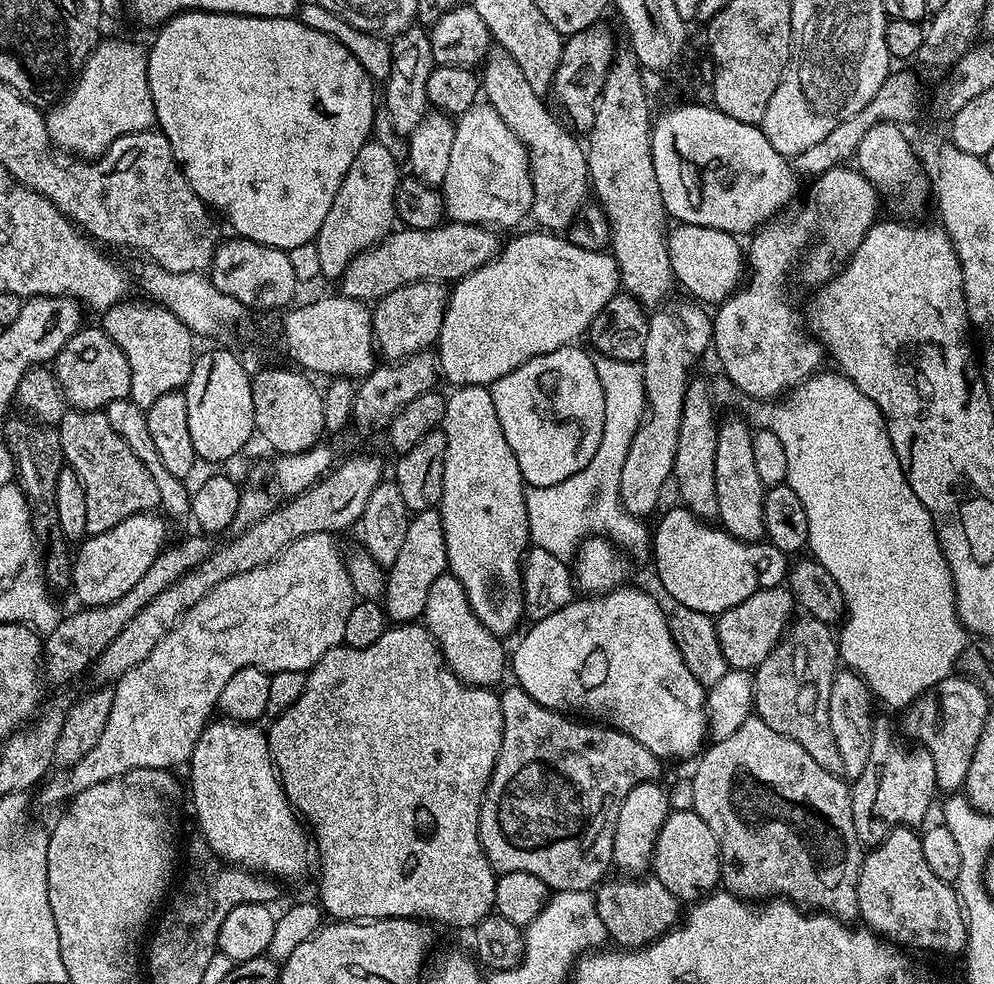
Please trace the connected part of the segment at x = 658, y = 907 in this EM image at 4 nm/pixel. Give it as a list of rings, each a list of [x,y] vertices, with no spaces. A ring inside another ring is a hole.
[[[648,874],[643,878],[620,878],[624,880],[612,879],[605,879],[595,889],[594,895],[598,908],[598,918],[602,918],[602,926],[606,926],[608,940],[611,943],[616,943],[613,945],[619,946],[624,950],[643,948],[645,944],[651,944],[652,941],[660,936],[665,936],[667,932],[671,932],[673,928],[677,927],[678,921],[682,916],[681,901],[677,900],[674,894],[670,894],[670,890],[666,890],[666,886],[662,886],[662,882],[658,882],[655,875]]]

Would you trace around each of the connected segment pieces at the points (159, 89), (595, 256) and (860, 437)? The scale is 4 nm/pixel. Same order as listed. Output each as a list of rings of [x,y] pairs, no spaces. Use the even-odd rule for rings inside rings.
[[[179,12],[171,20],[164,21],[159,25],[156,37],[153,38],[152,44],[148,48],[148,81],[150,82],[150,98],[154,98],[154,110],[156,111],[156,124],[159,131],[164,133],[164,137],[170,142],[170,150],[174,154],[176,161],[180,163],[182,174],[186,178],[186,182],[190,182],[190,186],[194,190],[194,194],[198,194],[198,198],[209,209],[215,210],[217,213],[225,212],[228,215],[228,224],[233,228],[237,237],[245,240],[253,240],[254,242],[262,242],[266,246],[274,246],[285,250],[293,250],[292,248],[300,248],[303,244],[311,245],[315,241],[318,230],[322,226],[322,222],[326,222],[326,213],[330,210],[330,202],[334,202],[334,194],[338,194],[338,186],[342,186],[342,178],[346,178],[346,170],[350,170],[350,162],[354,162],[354,158],[358,155],[358,150],[362,150],[362,146],[369,143],[372,132],[372,123],[376,120],[376,108],[378,112],[378,92],[374,87],[374,81],[368,76],[366,70],[359,64],[354,54],[350,52],[342,44],[338,42],[330,34],[319,33],[312,30],[308,26],[304,26],[297,18],[266,18],[265,16],[238,16],[230,12]]]
[[[547,230],[535,231],[514,237],[505,248],[503,245],[497,251],[490,262],[451,285],[434,352],[438,357],[439,375],[443,379],[445,376],[452,386],[491,386],[498,378],[510,374],[530,358],[575,345],[579,341],[576,339],[579,336],[581,339],[594,318],[598,318],[602,306],[606,306],[606,302],[617,295],[620,272],[611,254],[574,244],[571,239]]]
[[[825,370],[817,371],[815,374],[803,380],[801,384],[796,385],[795,388],[791,389],[790,395],[779,402],[756,402],[751,406],[752,416],[756,420],[764,420],[763,427],[772,431],[774,434],[780,436],[780,441],[785,450],[788,451],[786,454],[786,470],[788,471],[787,483],[790,486],[790,490],[794,490],[794,494],[798,494],[798,498],[802,498],[802,506],[806,506],[806,526],[808,527],[808,547],[807,551],[810,553],[811,559],[817,560],[822,566],[826,566],[826,570],[830,574],[830,578],[834,578],[838,582],[838,590],[842,590],[844,595],[844,607],[846,609],[846,615],[839,625],[838,628],[838,647],[840,649],[840,660],[843,661],[851,671],[856,672],[864,681],[868,684],[868,689],[872,693],[873,697],[877,701],[880,700],[884,704],[889,704],[892,708],[901,708],[901,710],[907,709],[909,706],[915,704],[917,695],[921,692],[927,692],[928,689],[932,688],[937,684],[939,680],[944,680],[947,676],[953,675],[954,669],[957,667],[958,661],[964,647],[968,645],[970,636],[966,631],[964,624],[958,618],[956,613],[956,587],[952,581],[952,575],[950,574],[950,566],[946,562],[944,552],[940,548],[940,543],[936,537],[936,527],[934,522],[930,518],[930,514],[926,510],[926,506],[922,506],[922,502],[918,502],[918,498],[910,490],[910,482],[906,479],[903,474],[902,466],[898,462],[898,458],[894,454],[894,446],[890,442],[890,434],[888,433],[888,424],[884,420],[884,415],[878,410],[878,406],[874,406],[874,402],[870,402],[870,398],[866,398],[866,394],[862,394],[862,390],[858,390],[852,386],[852,381],[847,376],[841,374],[839,371],[831,370],[832,372],[824,372]]]

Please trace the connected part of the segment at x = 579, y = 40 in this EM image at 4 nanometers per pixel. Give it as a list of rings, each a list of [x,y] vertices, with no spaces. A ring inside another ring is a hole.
[[[603,23],[591,24],[586,30],[567,37],[560,55],[560,65],[551,85],[551,95],[556,95],[560,108],[583,130],[591,129],[596,113],[596,102],[606,82],[606,74],[612,65],[612,57],[618,51],[618,45],[612,41],[612,32],[604,28]]]

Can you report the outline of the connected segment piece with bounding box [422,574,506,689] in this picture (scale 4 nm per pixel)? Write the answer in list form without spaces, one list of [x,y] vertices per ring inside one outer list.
[[[445,574],[434,581],[434,586],[430,586],[430,594],[426,597],[426,610],[422,617],[422,623],[436,640],[436,645],[444,655],[446,667],[464,684],[475,688],[495,689],[496,683],[503,678],[504,672],[506,676],[506,648],[504,652],[503,646],[500,645],[503,644],[501,637],[486,630],[486,626],[482,626],[482,622],[478,622],[474,610],[470,610],[466,590],[462,590],[462,582],[458,582],[458,578],[454,578],[451,574]]]

